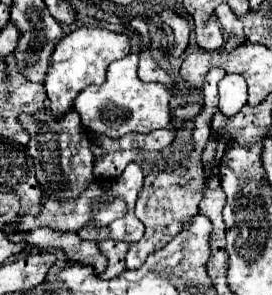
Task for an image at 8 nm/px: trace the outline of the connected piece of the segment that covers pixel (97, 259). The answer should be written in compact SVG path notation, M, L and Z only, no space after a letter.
M57 232L49 246L51 248L61 248L67 254L67 258L73 260L73 262L93 266L97 274L103 272L105 266L107 266L107 260L97 250L97 244L95 242L83 242L83 240L79 240L75 232Z

